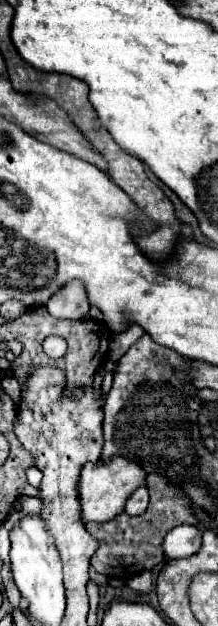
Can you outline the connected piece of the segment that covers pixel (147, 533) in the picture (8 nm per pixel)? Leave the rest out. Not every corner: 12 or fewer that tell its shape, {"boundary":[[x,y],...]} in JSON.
{"boundary":[[147,478],[145,514],[87,522],[91,568],[117,580],[165,558],[163,538],[199,524],[179,486]]}

